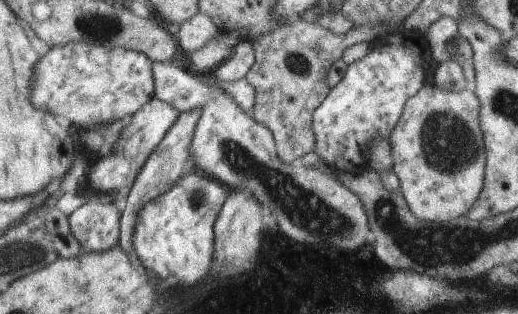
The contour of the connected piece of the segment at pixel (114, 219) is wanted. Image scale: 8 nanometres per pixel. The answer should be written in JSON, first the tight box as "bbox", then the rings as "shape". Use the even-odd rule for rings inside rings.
{"bbox":[72,192,122,252],"shape":[[[92,192],[84,194],[86,204],[72,216],[72,232],[76,232],[78,240],[84,244],[86,252],[110,252],[122,240],[122,212],[110,196]]]}

